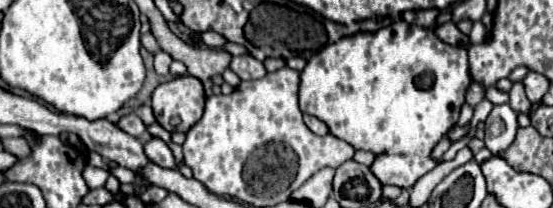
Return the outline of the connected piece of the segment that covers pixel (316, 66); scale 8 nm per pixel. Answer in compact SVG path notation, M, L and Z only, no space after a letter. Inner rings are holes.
M401 20L379 28L377 32L345 36L313 54L301 70L299 108L301 112L325 122L329 134L343 138L355 150L373 152L373 172L399 172L399 164L403 164L403 188L411 188L435 166L431 152L457 124L459 108L465 104L465 94L471 82L467 48L445 44L431 28L421 28Z

